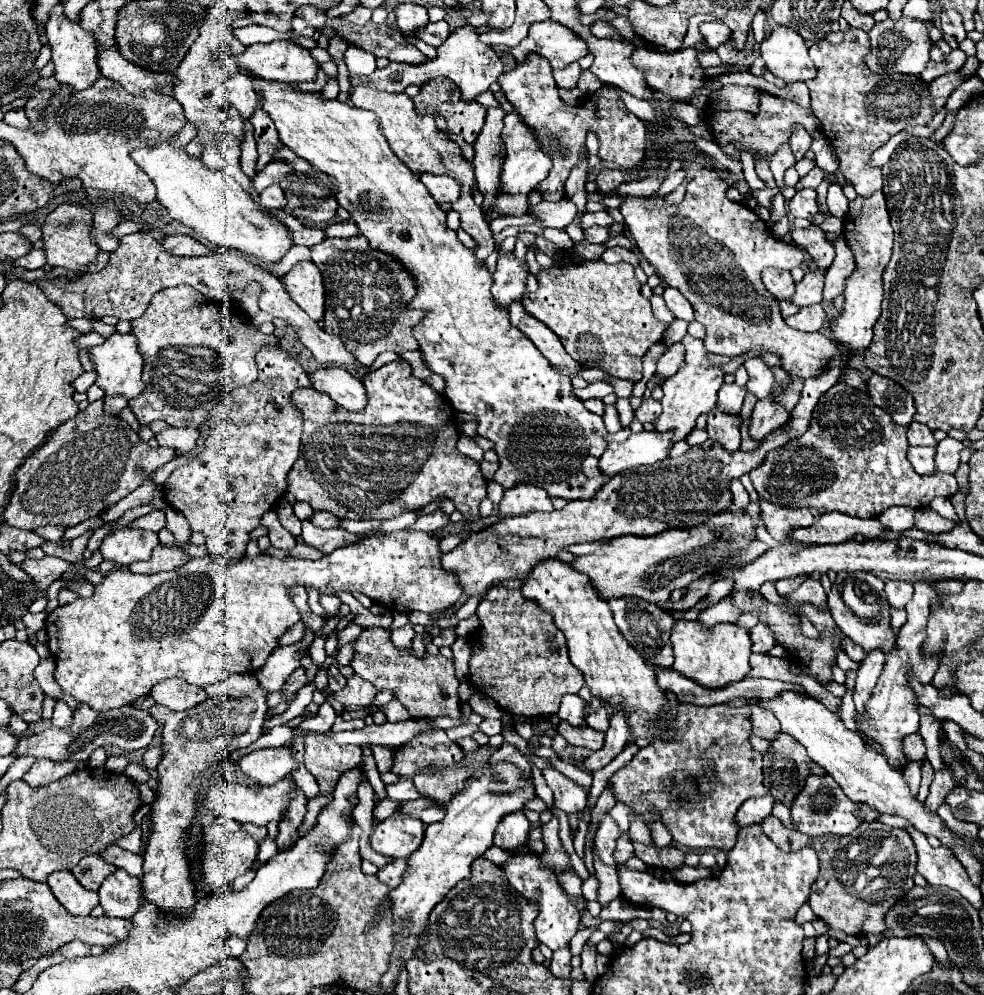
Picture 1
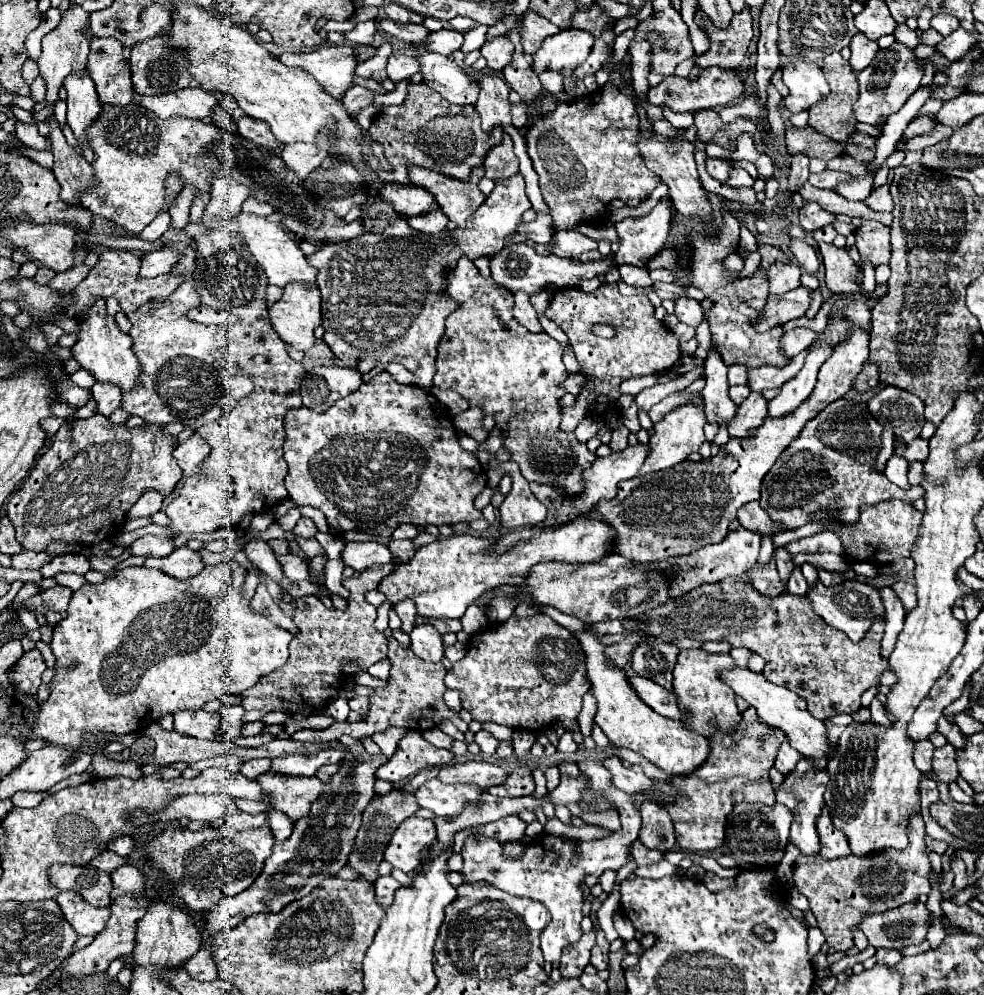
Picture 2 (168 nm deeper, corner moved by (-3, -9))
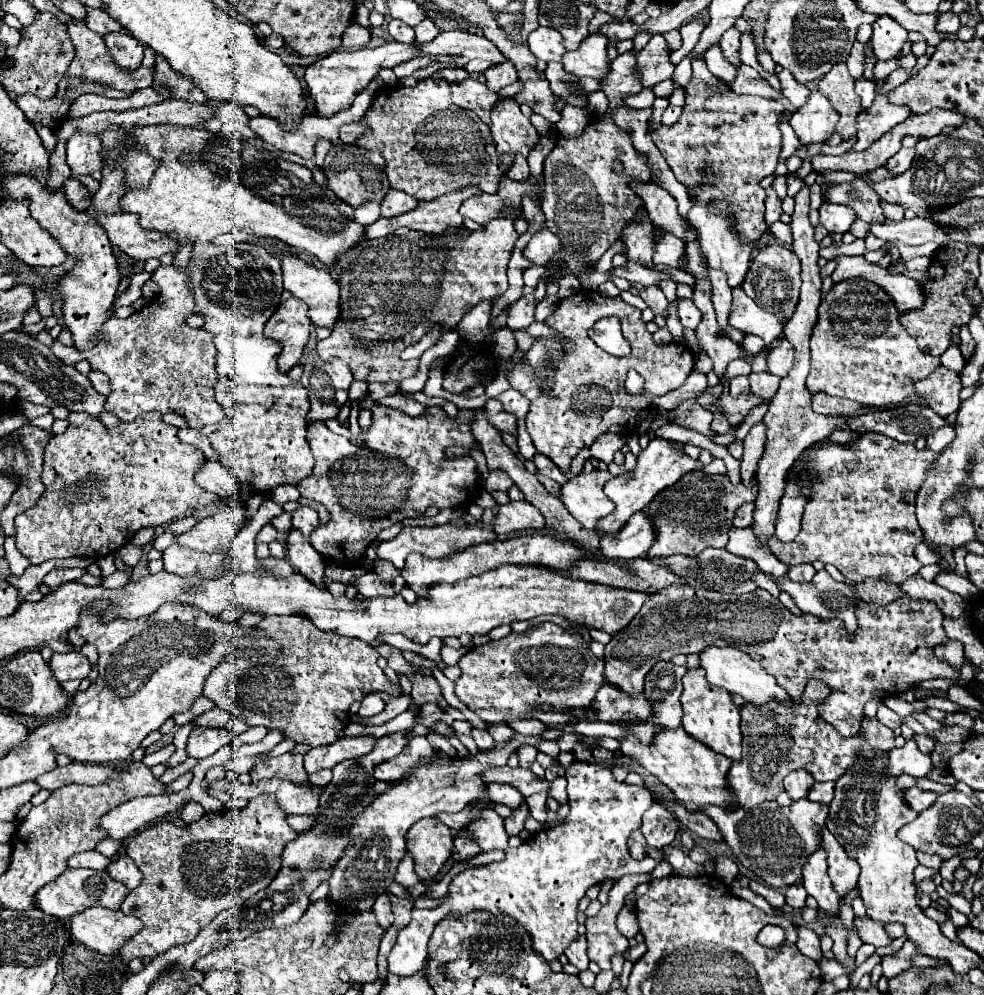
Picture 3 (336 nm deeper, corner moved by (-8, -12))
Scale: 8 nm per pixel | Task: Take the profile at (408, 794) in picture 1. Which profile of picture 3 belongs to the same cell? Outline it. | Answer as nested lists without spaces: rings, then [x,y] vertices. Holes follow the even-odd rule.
[[[580,760],[572,762],[566,770],[566,780],[570,806],[566,822],[558,828],[540,830],[518,848],[510,848],[507,844],[504,819],[488,808],[492,802],[486,800],[486,794],[478,800],[478,804],[474,804],[482,816],[470,822],[468,830],[472,830],[482,851],[501,848],[506,850],[506,858],[460,872],[450,882],[448,896],[438,908],[414,910],[410,924],[398,932],[398,940],[388,954],[390,974],[402,978],[418,974],[424,968],[426,946],[434,926],[444,918],[462,918],[474,910],[494,916],[508,914],[528,932],[534,952],[538,952],[544,960],[556,960],[578,936],[578,902],[590,886],[600,884],[606,878],[618,880],[626,874],[650,874],[660,864],[652,858],[634,860],[626,848],[628,836],[640,828],[644,812],[654,804],[652,794],[644,786],[630,786],[626,782],[620,784],[614,780],[610,768]]]

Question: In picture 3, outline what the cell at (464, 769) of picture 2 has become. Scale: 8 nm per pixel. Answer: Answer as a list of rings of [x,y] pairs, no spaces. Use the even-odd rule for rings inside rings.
[[[502,766],[502,768],[490,768],[482,774],[482,778],[486,780],[486,784],[498,782],[498,784],[510,784],[514,786],[524,798],[532,796],[534,792],[546,792],[550,788],[548,780],[540,780],[532,770],[528,768],[510,768],[510,766]]]

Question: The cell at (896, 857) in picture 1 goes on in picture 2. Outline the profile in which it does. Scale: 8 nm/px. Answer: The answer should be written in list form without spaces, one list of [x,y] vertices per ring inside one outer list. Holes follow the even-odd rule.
[[[921,813],[911,815],[907,827],[909,847],[901,851],[885,849],[867,857],[847,855],[833,861],[821,859],[819,855],[799,855],[795,861],[791,869],[793,885],[809,899],[811,911],[817,917],[817,927],[823,931],[827,945],[835,951],[847,951],[855,945],[853,927],[859,927],[863,917],[895,909],[931,891],[927,879],[931,865],[925,857],[925,823]]]

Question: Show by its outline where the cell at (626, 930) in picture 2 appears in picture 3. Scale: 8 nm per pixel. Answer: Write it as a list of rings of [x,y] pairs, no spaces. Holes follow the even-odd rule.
[[[624,906],[624,908],[618,912],[618,930],[620,930],[624,936],[628,936],[628,938],[634,938],[634,936],[640,932],[634,906]]]

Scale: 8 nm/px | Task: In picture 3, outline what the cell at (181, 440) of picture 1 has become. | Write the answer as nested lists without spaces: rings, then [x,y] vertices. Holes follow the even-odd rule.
[[[206,460],[206,464],[202,466],[202,472],[198,472],[196,480],[202,488],[206,488],[222,498],[228,498],[228,500],[242,498],[238,478],[234,474],[230,474],[220,462]]]

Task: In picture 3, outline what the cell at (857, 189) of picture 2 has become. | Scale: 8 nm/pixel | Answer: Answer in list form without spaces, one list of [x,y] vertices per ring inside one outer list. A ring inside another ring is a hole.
[[[858,178],[856,182],[832,184],[828,188],[828,202],[846,204],[858,212],[858,218],[868,224],[884,224],[886,218],[880,208],[880,196],[872,190],[868,178]]]

